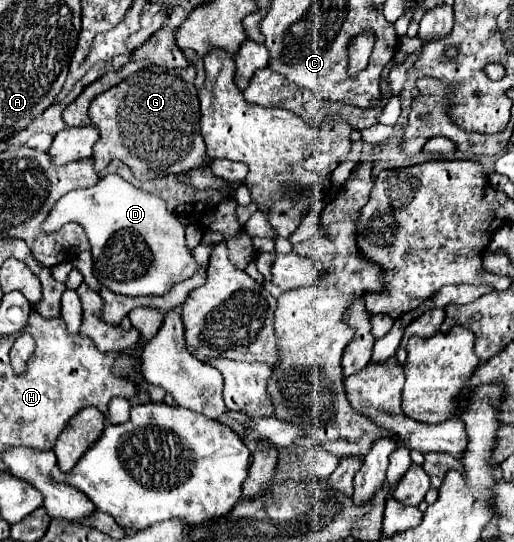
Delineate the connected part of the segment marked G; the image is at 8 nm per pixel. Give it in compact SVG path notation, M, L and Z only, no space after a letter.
M147 66L131 74L91 102L89 118L93 126L65 128L55 136L49 148L51 160L55 164L69 164L91 158L93 152L97 172L117 158L125 162L139 180L155 180L169 174L183 174L199 166L211 166L199 132L199 100L193 78L193 66L185 70Z

